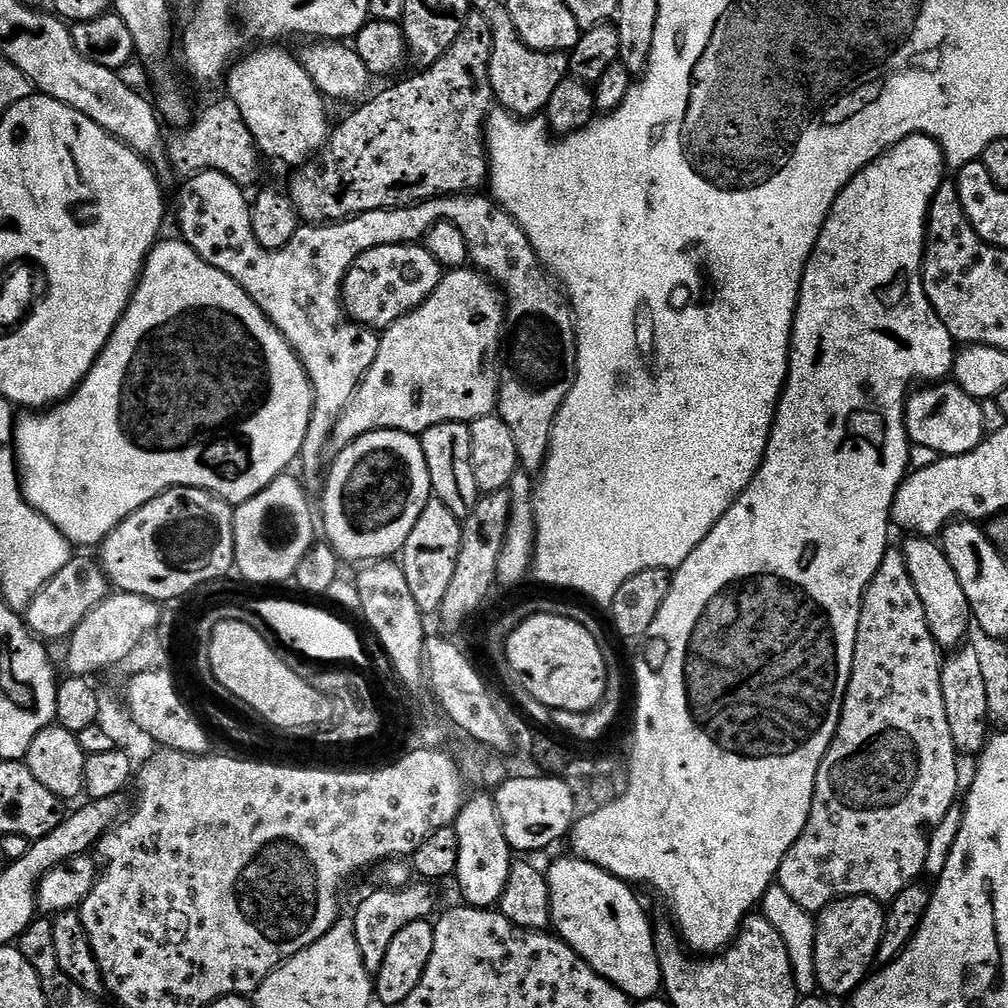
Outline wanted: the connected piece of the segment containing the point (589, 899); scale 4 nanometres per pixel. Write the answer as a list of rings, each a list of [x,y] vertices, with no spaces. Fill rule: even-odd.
[[[566,854],[561,860],[554,861],[546,868],[546,875],[550,888],[551,927],[555,935],[566,941],[599,976],[606,978],[615,988],[622,989],[633,1001],[653,999],[662,988],[654,924],[653,921],[648,921],[639,898],[632,893],[635,891],[625,881],[610,875],[608,870],[579,860],[572,854]]]

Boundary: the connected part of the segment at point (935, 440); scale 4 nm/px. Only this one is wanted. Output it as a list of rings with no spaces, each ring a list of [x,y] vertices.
[[[932,382],[921,388],[921,392],[909,395],[904,409],[904,424],[913,445],[930,446],[941,456],[966,454],[981,447],[980,439],[986,436],[981,401],[970,398],[954,382]]]

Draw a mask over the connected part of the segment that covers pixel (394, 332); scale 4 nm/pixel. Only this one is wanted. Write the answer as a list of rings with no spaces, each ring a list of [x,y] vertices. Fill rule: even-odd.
[[[441,286],[436,288],[434,294],[427,299],[426,303],[423,303],[422,306],[414,309],[410,314],[404,315],[402,318],[398,319],[397,322],[391,324],[390,327],[386,328],[381,333],[381,339],[378,350],[378,357],[375,358],[374,364],[371,366],[370,370],[367,371],[367,374],[364,376],[363,382],[359,386],[359,390],[355,392],[353,398],[351,398],[350,403],[346,406],[344,411],[344,419],[342,421],[343,429],[354,430],[356,436],[364,436],[366,433],[380,431],[382,429],[393,429],[396,432],[406,432],[415,436],[419,436],[421,433],[425,432],[426,429],[429,429],[430,426],[444,424],[447,421],[458,421],[460,423],[472,423],[474,420],[477,420],[478,417],[484,417],[491,415],[498,406],[499,403],[499,358],[500,358],[500,340],[498,337],[498,312],[496,316],[496,296],[498,300],[498,292],[495,287],[487,286],[488,288],[447,288],[447,286]]]

